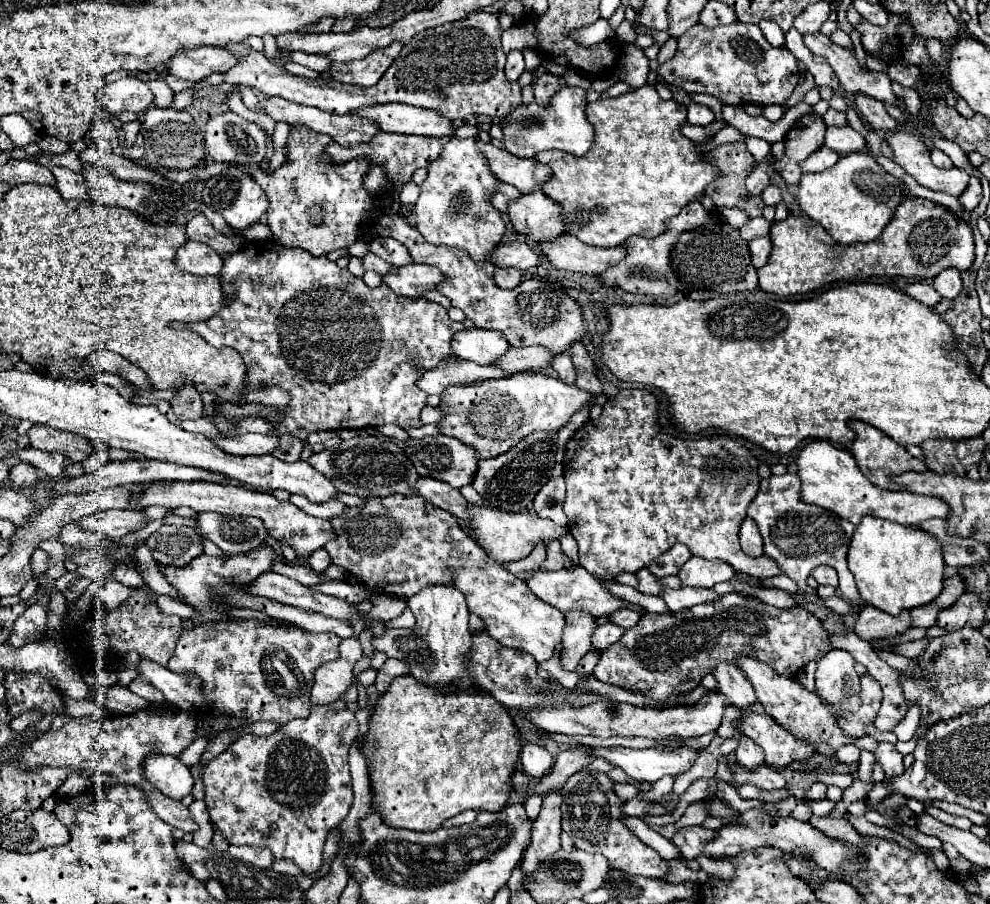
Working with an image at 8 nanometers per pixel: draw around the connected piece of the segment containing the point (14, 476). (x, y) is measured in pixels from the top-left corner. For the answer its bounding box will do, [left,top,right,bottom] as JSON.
[8,463,38,489]

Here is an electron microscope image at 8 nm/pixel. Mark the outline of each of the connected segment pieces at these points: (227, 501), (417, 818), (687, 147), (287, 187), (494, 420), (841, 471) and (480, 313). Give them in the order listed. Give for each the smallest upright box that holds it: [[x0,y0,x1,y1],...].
[[134,481,334,557],[360,677,522,831],[536,85,718,247],[244,127,384,255],[436,373,592,459],[796,441,948,525],[376,215,586,355]]

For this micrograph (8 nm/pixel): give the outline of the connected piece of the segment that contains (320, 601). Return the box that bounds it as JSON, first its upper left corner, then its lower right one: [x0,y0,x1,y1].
[248,571,360,623]

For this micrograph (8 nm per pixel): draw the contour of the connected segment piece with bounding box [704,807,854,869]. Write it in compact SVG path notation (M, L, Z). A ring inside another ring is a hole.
M754 807L740 815L742 821L722 827L718 831L718 837L706 845L704 855L710 859L720 859L722 855L734 855L740 851L752 851L758 847L778 847L784 853L790 853L790 849L802 849L804 853L814 853L814 861L822 865L822 869L838 869L846 857L854 857L850 853L848 845L842 845L838 841L830 841L820 829L812 827L808 821L798 821L794 817L776 817L772 819L762 807Z

